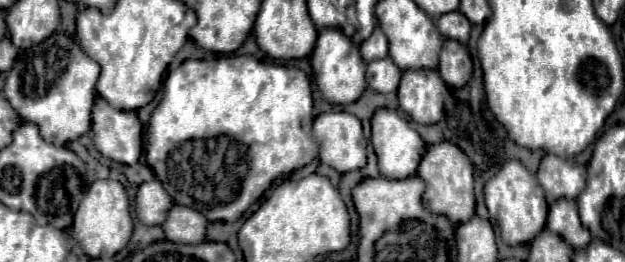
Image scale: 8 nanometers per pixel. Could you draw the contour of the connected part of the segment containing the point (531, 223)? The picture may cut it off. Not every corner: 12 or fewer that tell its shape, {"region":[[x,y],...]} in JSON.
{"region":[[506,161],[484,187],[490,219],[508,245],[546,225],[534,173]]}

